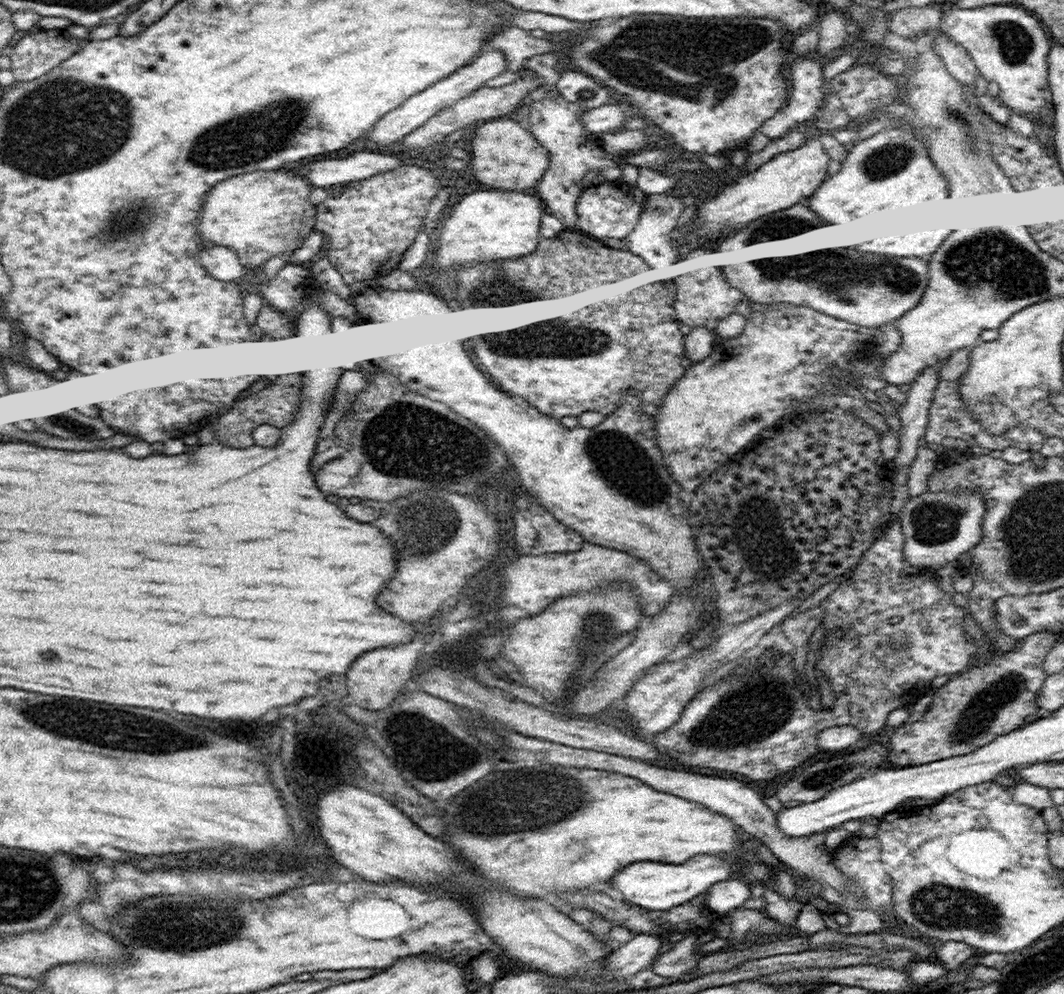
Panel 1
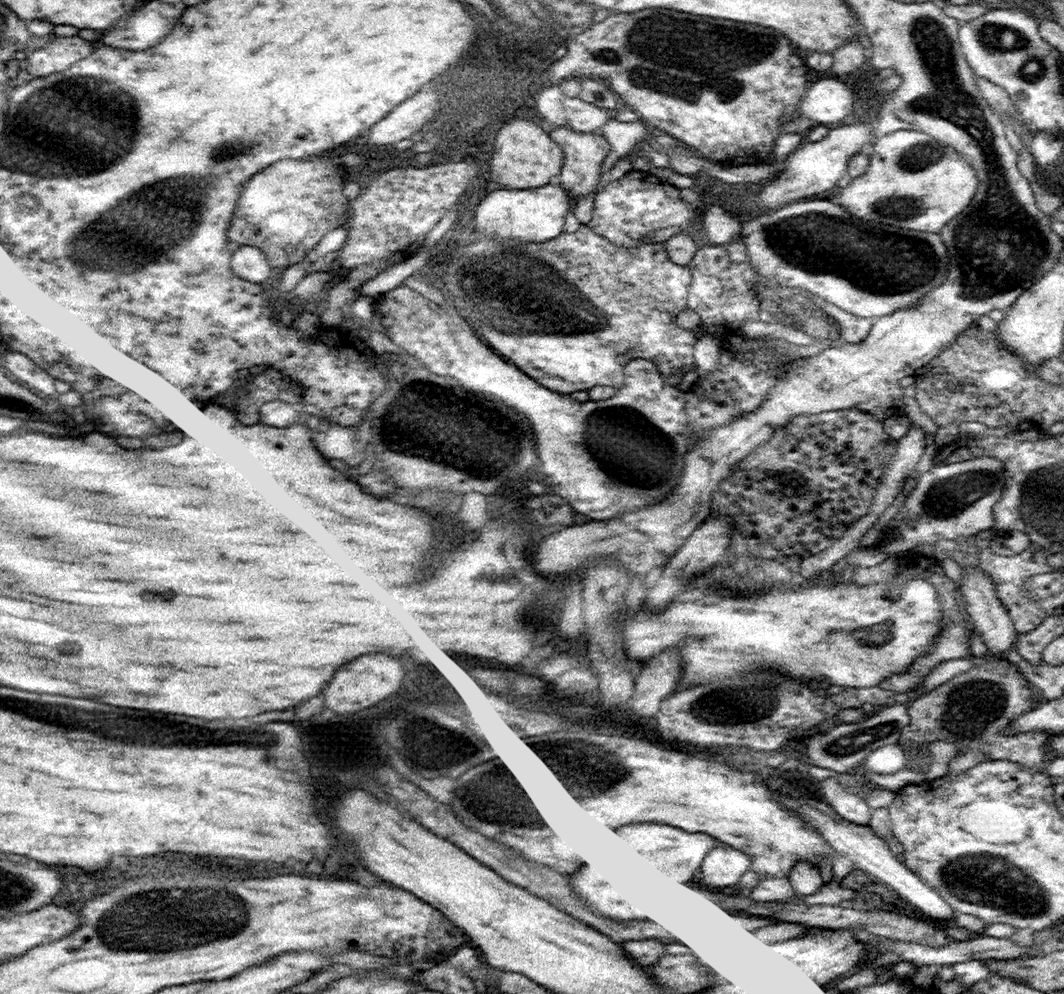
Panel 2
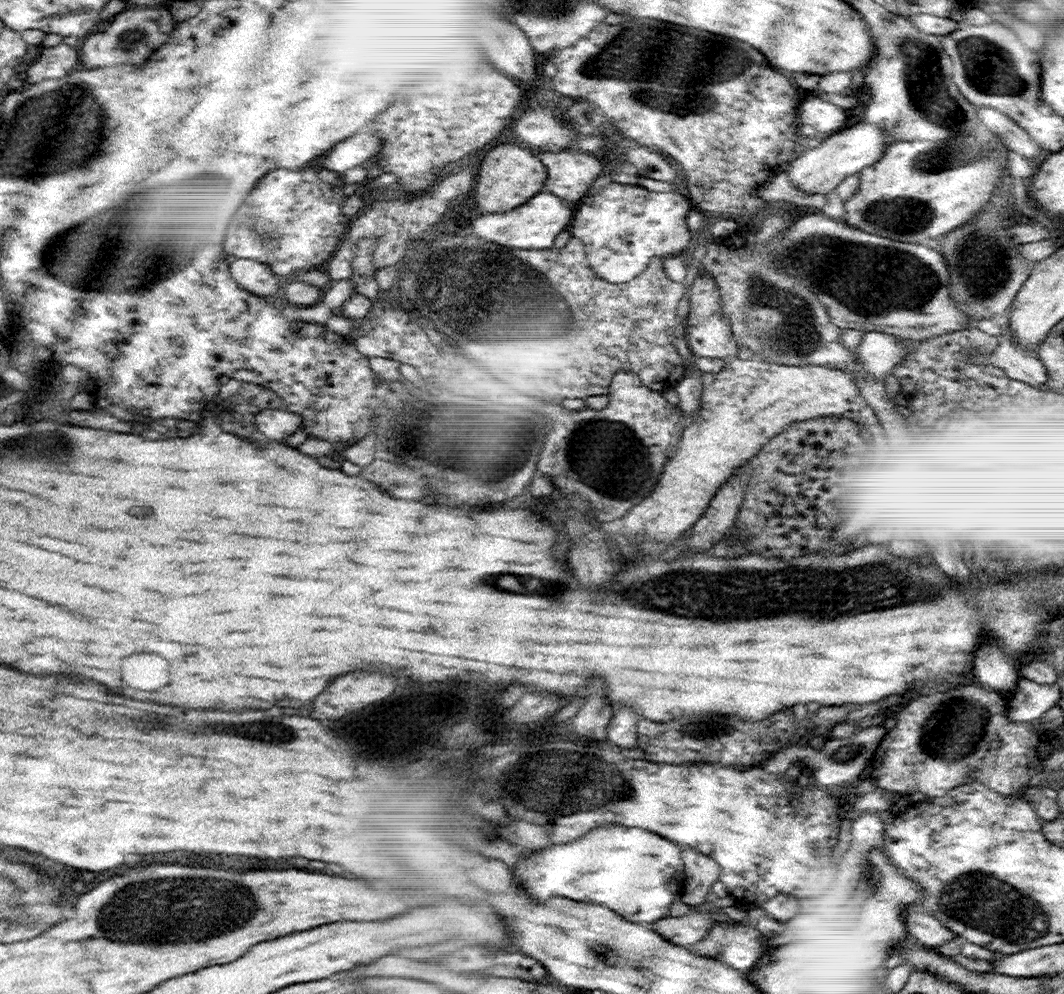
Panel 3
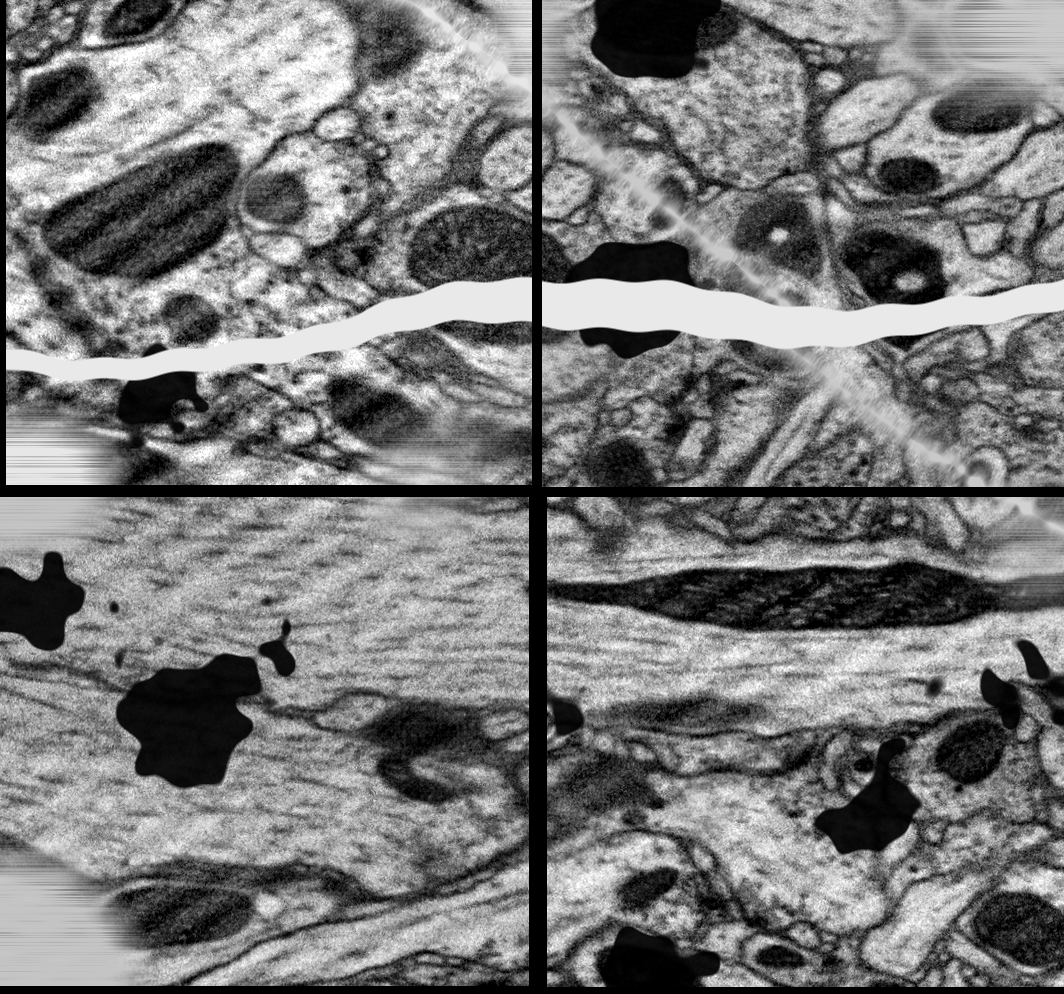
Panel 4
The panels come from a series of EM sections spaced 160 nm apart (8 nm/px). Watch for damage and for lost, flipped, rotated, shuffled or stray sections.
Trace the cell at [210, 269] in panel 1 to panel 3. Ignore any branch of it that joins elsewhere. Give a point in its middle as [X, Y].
[254, 276]

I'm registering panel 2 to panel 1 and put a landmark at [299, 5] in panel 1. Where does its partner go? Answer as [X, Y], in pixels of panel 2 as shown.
[320, 0]

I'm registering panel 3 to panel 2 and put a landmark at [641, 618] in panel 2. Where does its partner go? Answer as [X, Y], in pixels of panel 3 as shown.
[629, 630]

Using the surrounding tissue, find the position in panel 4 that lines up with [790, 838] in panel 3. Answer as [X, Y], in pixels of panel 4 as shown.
[811, 854]

